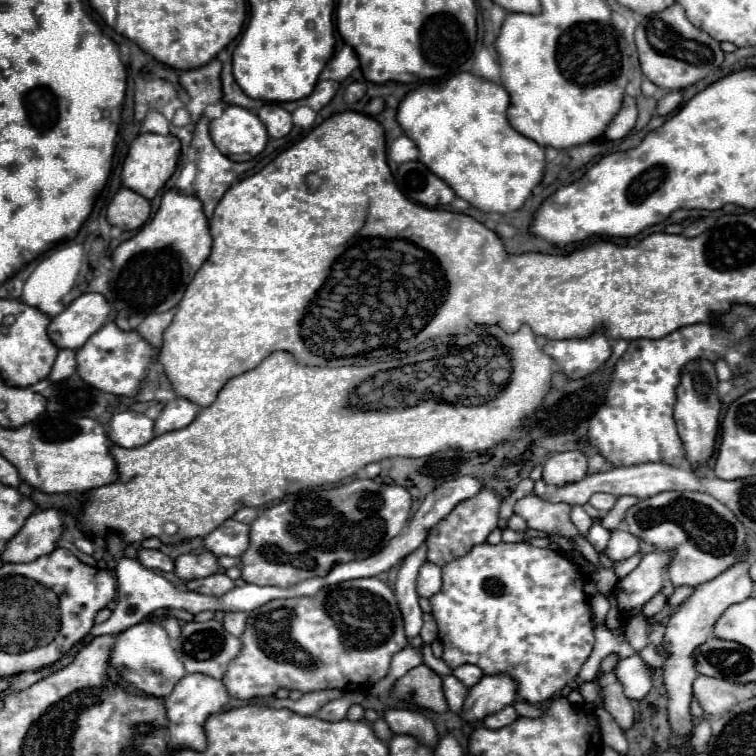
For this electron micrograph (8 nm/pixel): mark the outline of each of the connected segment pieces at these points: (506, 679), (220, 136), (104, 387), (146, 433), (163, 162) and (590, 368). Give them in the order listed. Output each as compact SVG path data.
M485 675L467 693L461 717L469 723L483 721L487 715L501 711L517 699L515 681L509 675Z
M227 105L223 115L209 125L215 147L231 161L249 161L267 145L267 129L259 117L239 105Z
M105 323L79 351L77 351L77 375L95 389L133 397L139 383L145 379L149 357L153 349L135 331L119 331L115 323Z
M137 411L115 413L109 423L109 439L119 447L139 447L153 439L153 421Z
M155 133L137 135L129 145L129 153L123 163L123 173L121 173L123 185L143 195L145 199L153 199L177 169L179 155L181 155L181 143L175 135L155 135Z
M593 333L587 339L547 341L543 351L555 359L559 371L567 379L583 379L595 373L611 357L609 339L603 333Z

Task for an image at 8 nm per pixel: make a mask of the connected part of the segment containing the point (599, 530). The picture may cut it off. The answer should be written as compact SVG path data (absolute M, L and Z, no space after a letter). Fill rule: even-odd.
M595 523L595 525L589 529L589 533L587 533L587 541L589 541L597 551L603 551L603 549L607 547L609 537L611 537L611 531L605 529L603 525L597 525L597 523Z

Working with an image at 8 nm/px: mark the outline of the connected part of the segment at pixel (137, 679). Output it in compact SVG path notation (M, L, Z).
M153 621L137 623L115 635L115 645L109 651L109 663L119 671L121 679L131 683L137 691L153 697L167 697L173 691L175 683L185 675L183 663L179 663L171 647L171 639L163 631L163 627Z

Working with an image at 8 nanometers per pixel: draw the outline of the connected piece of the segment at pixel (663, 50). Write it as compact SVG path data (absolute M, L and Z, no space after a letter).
M677 3L661 13L645 17L635 31L635 43L643 75L667 91L679 91L683 87L695 85L707 73L717 69L725 59L719 41L711 39L705 31L691 25L683 7Z

